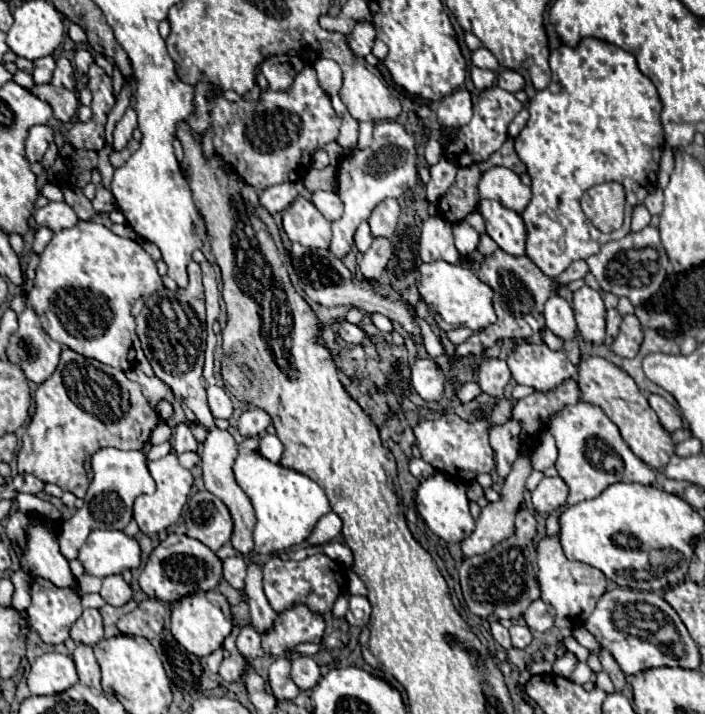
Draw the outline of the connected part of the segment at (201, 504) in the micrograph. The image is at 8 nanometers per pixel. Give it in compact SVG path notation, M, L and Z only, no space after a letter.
M196 492L188 500L186 514L188 536L206 544L212 552L218 552L232 536L232 516L222 500L210 492Z

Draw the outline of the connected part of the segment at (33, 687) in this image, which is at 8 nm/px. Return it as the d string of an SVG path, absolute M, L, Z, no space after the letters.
M60 652L42 654L32 662L26 682L34 696L62 694L78 682L74 660Z

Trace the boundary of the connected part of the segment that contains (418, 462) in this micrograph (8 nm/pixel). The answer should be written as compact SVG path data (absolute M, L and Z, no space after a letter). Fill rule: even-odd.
M412 458L412 460L410 460L410 472L412 472L418 480L424 480L424 478L430 478L436 470L434 470L428 462L424 462L422 458Z

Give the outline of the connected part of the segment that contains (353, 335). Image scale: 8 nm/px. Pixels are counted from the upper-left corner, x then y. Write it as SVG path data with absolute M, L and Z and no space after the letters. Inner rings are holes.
M344 322L340 328L338 328L338 334L342 336L342 340L346 340L348 344L360 344L364 338L366 338L366 332L356 326L356 324L350 324L350 322Z

